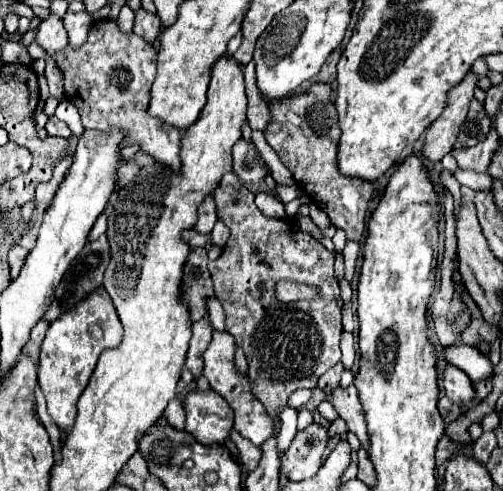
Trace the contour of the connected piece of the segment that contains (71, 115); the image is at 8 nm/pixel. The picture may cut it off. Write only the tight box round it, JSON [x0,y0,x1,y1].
[56,99,84,137]

